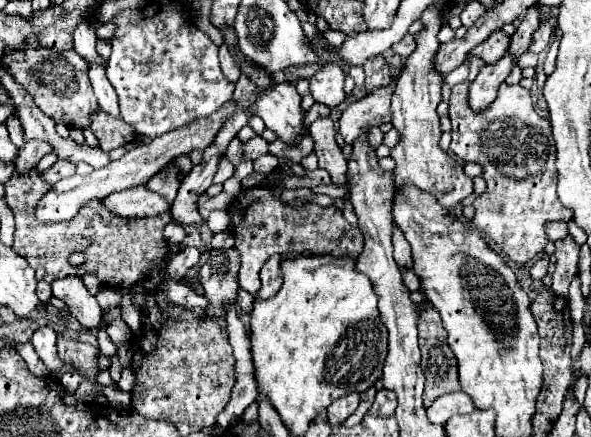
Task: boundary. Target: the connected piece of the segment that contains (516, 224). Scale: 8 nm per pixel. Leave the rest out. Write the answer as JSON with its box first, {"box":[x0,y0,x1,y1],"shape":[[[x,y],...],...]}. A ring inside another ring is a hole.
{"box":[448,56,572,264],"shape":[[[470,56],[468,78],[452,86],[452,96],[448,100],[452,120],[450,152],[464,162],[480,164],[486,172],[486,192],[474,200],[474,228],[490,236],[512,262],[524,264],[536,254],[544,252],[548,244],[544,224],[552,220],[568,222],[572,214],[566,206],[562,206],[556,194],[554,140],[550,134],[550,120],[534,112],[530,92],[522,86],[502,84],[498,98],[488,110],[474,112],[468,106],[468,86],[474,82],[482,66],[484,62],[480,58]]]}

